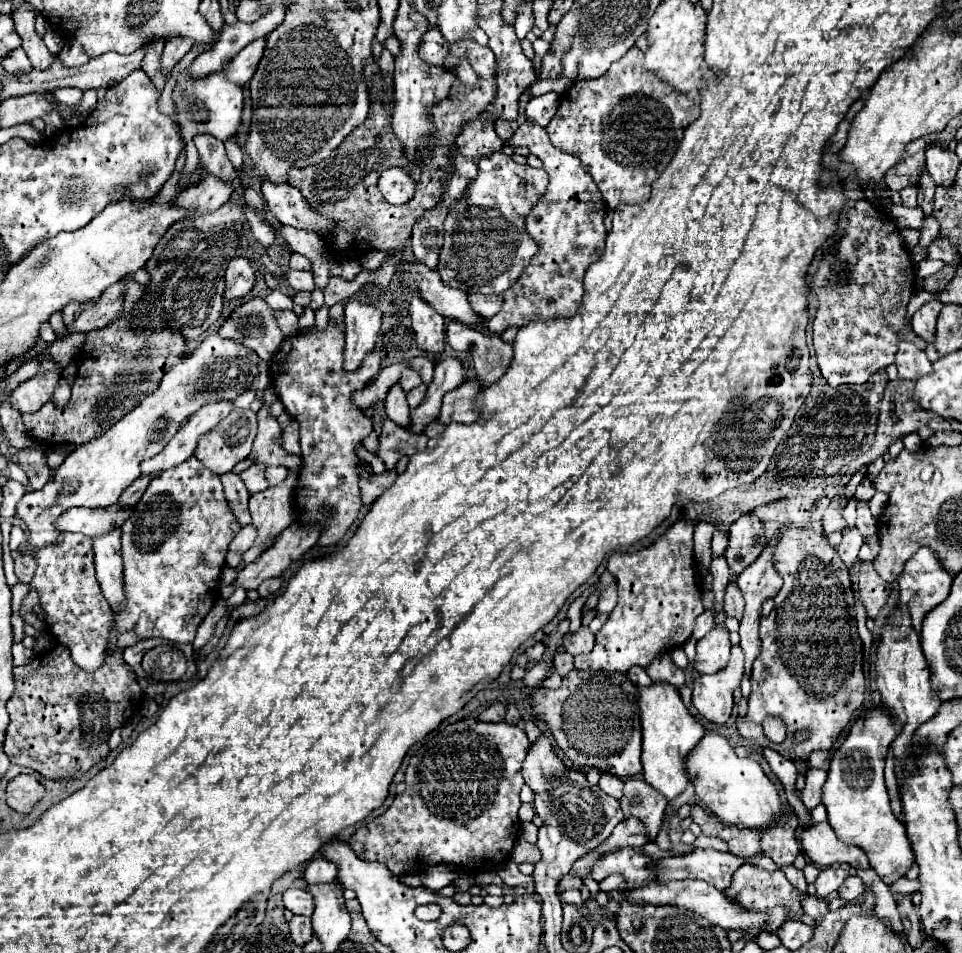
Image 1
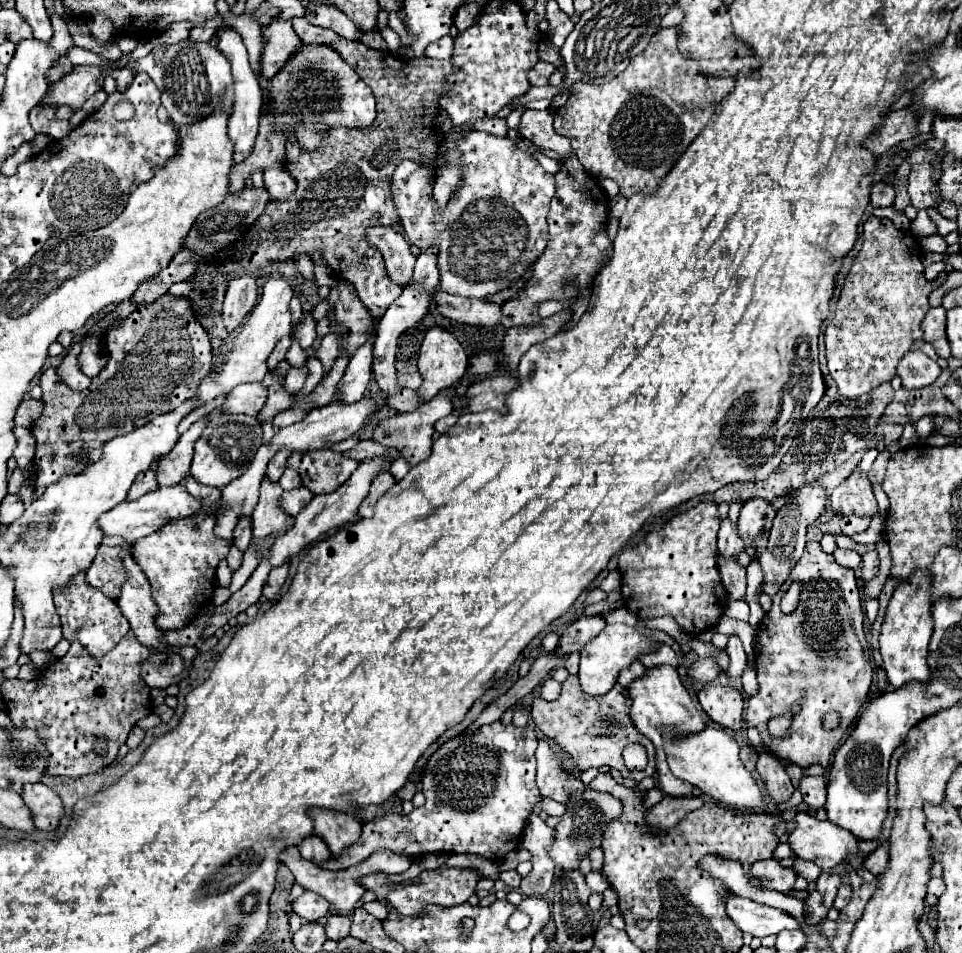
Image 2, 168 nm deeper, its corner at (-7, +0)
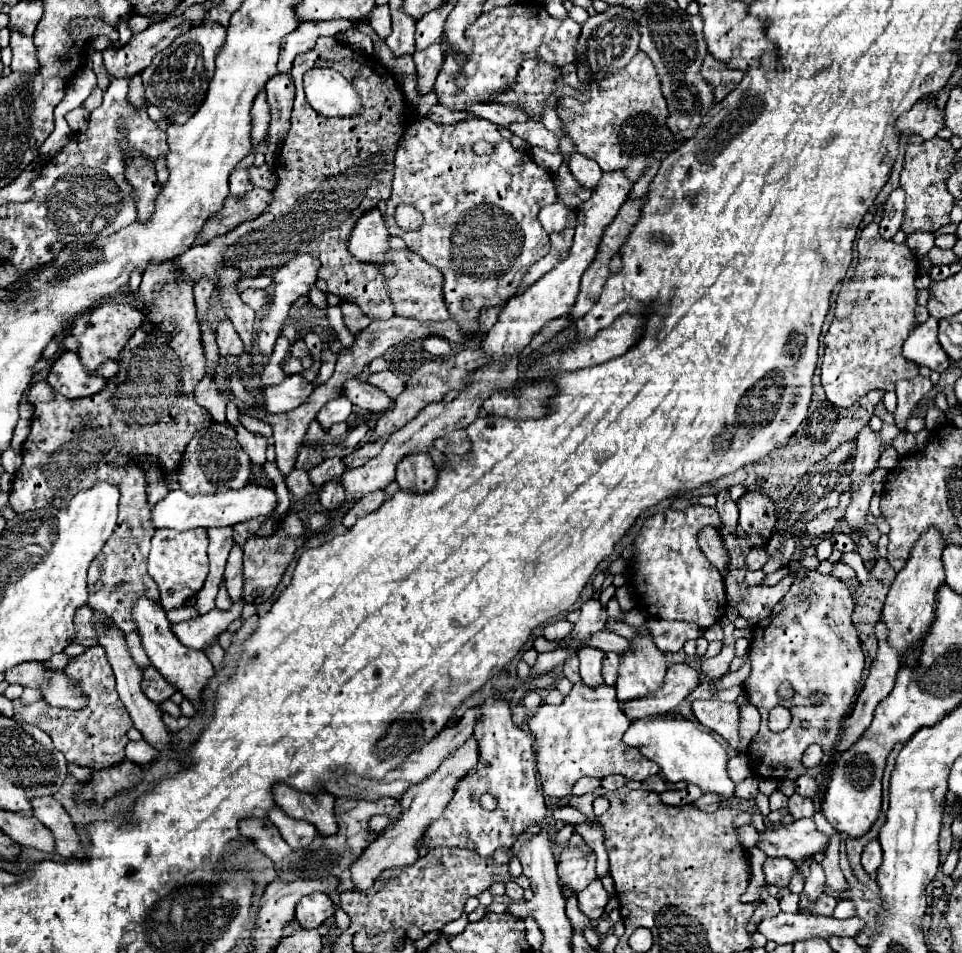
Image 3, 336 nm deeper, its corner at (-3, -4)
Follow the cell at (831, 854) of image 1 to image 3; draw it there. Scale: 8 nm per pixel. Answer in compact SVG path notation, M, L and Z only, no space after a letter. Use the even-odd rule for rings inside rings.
M765 818L765 830L759 832L757 848L771 858L803 862L823 852L827 842L827 836L815 828L813 818L801 818L787 826L771 826L769 818Z

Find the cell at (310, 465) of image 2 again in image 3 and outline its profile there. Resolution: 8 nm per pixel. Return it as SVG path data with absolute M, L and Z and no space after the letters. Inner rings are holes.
M329 482L329 484L323 486L323 490L319 494L319 502L325 510L337 510L341 504L347 502L347 494L345 494L341 484Z

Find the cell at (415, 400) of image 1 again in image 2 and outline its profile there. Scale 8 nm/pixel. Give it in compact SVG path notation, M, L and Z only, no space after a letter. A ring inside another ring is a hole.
M403 388L397 396L393 398L387 398L387 404L399 412L413 412L419 404L421 404L421 398L417 394L417 390L407 390Z

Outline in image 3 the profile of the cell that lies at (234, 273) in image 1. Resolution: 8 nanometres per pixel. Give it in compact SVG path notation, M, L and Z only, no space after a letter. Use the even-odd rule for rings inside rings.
M221 320L217 324L217 346L219 346L219 354L223 358L243 354L243 342L239 340L239 334L235 332L235 328L229 320Z

